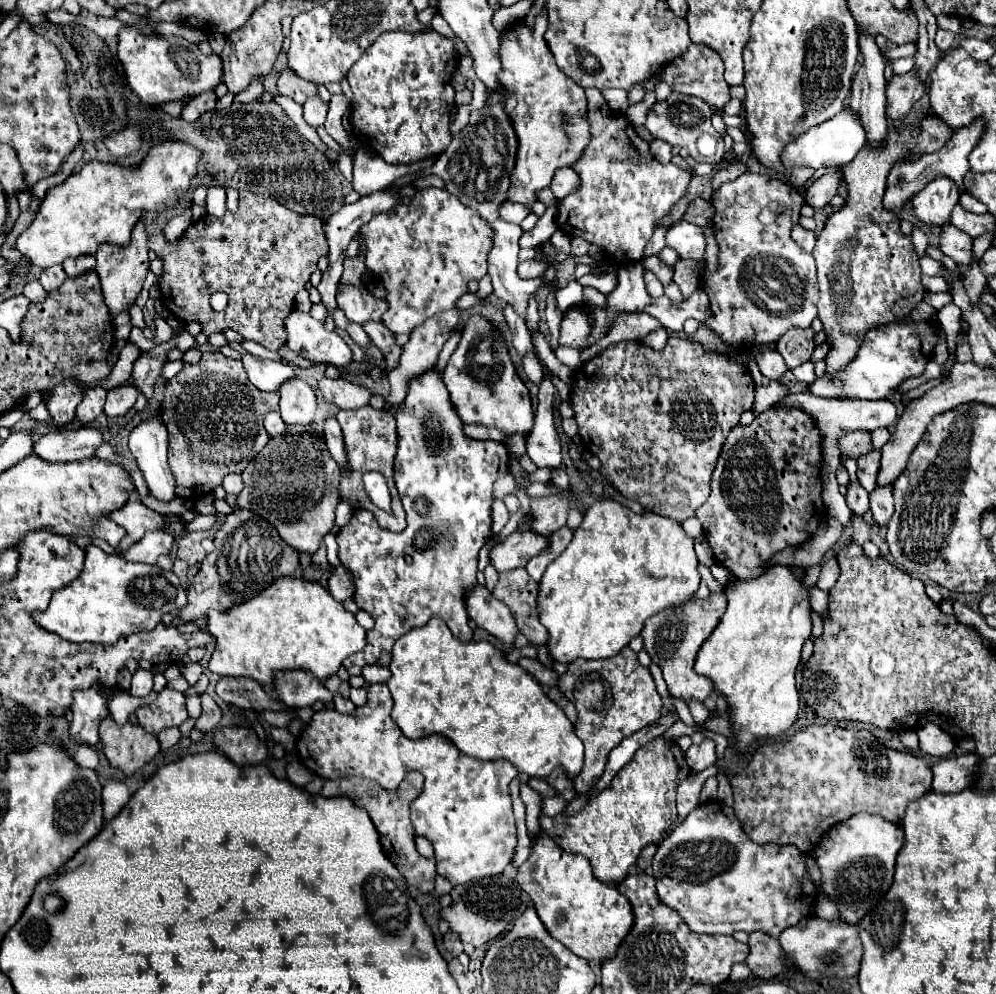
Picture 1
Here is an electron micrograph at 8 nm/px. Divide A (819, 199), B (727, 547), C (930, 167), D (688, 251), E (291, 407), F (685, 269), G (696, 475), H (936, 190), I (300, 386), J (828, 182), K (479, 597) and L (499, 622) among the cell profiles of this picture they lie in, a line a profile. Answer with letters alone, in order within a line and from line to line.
A J
B
C
D
E I
F
G
H
K L

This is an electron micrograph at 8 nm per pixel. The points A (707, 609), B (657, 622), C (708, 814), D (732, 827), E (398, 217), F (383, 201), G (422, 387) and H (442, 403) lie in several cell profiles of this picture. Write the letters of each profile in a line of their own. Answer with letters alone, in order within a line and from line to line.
A B
C D
E
F
G H

